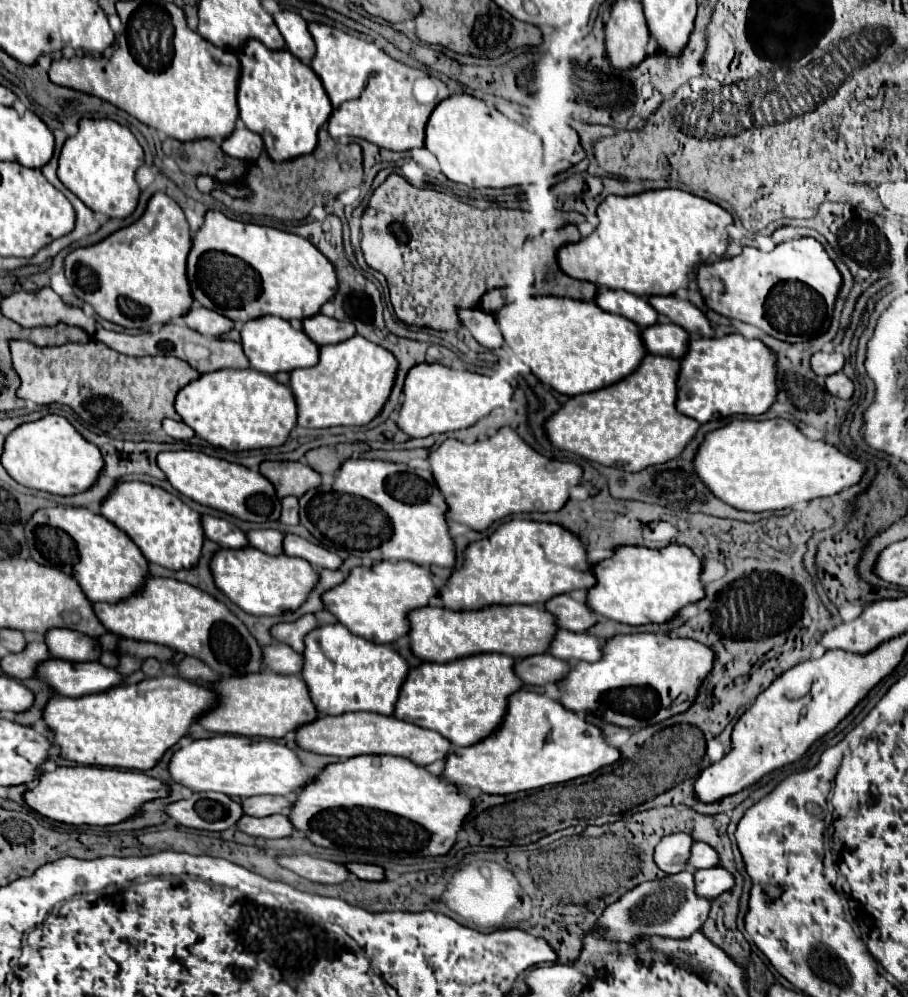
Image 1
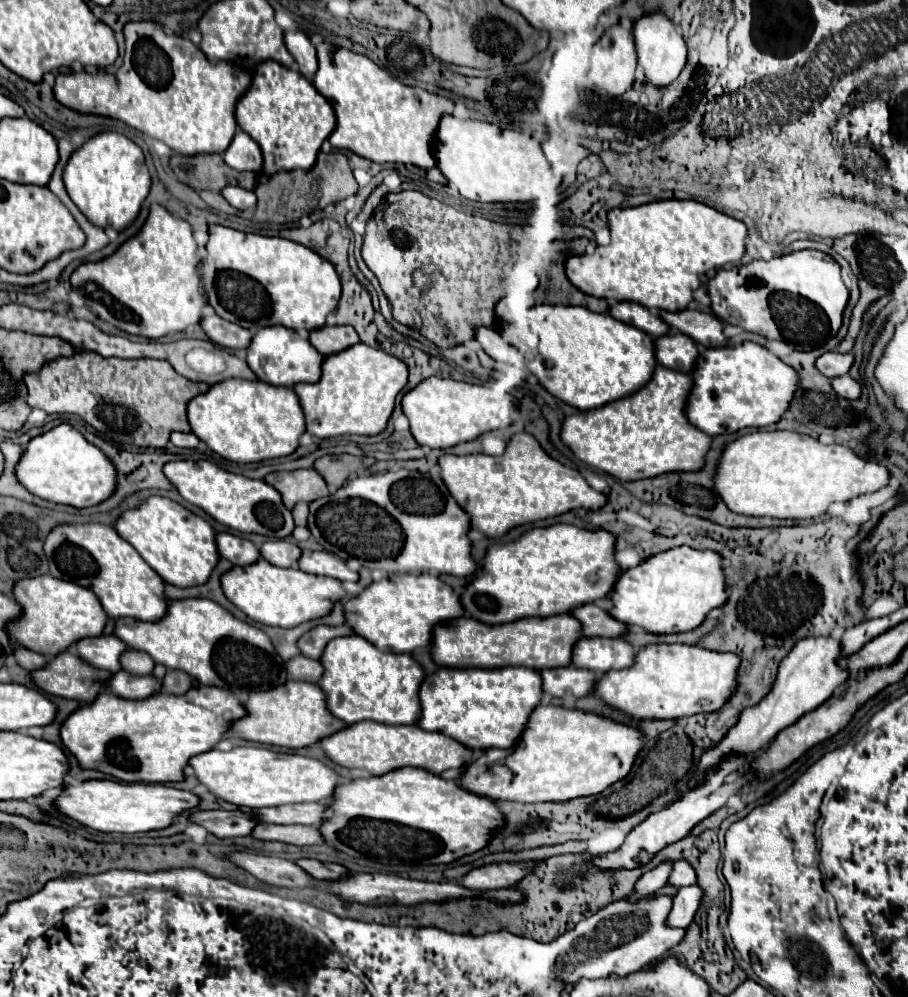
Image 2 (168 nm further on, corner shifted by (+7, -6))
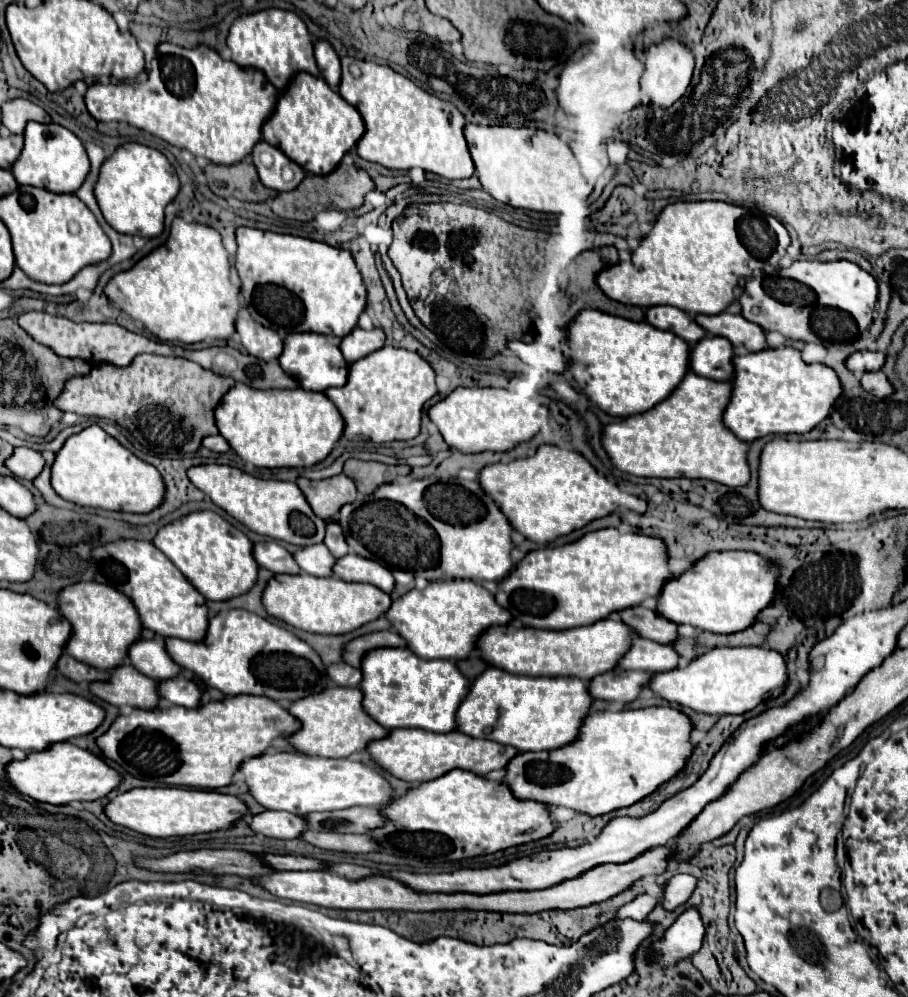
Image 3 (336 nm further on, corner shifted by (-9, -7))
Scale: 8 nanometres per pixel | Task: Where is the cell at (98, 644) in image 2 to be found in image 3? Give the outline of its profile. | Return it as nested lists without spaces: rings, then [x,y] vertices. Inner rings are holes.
[[[154,636],[152,640],[136,640],[134,644],[130,644],[128,660],[138,668],[138,672],[152,680],[168,680],[178,676],[180,666],[172,662],[168,652],[164,650],[166,648],[160,636]]]

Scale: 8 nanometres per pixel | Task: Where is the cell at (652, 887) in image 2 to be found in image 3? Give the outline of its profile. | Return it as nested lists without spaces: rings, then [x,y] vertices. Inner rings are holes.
[[[640,894],[636,896],[632,902],[628,902],[626,906],[622,906],[616,914],[616,918],[632,918],[632,920],[644,920],[652,910],[654,906],[658,904],[660,900],[656,896],[650,896],[650,894]]]

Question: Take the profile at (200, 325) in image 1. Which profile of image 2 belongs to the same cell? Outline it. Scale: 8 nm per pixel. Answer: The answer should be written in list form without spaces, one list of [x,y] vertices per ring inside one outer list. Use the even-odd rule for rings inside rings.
[[[209,305],[202,310],[202,323],[200,325],[214,343],[218,343],[226,349],[248,349],[248,345],[252,341],[252,333],[248,329],[218,317]]]

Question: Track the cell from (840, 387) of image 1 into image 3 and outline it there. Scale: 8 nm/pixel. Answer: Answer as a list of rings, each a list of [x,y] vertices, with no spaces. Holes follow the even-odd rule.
[[[866,372],[860,382],[862,382],[862,388],[874,396],[886,398],[892,394],[892,386],[882,372]]]

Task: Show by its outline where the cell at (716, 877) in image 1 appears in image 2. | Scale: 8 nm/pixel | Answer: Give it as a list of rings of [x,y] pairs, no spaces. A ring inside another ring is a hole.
[[[688,885],[678,889],[676,897],[672,899],[672,909],[666,917],[666,925],[674,929],[688,929],[694,919],[696,907],[700,907],[700,887]]]

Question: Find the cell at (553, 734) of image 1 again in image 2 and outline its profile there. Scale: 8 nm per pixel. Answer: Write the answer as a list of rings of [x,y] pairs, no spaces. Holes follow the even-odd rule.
[[[540,705],[526,727],[526,747],[486,749],[480,759],[466,765],[460,785],[486,799],[518,801],[518,803],[566,803],[576,797],[600,795],[614,783],[628,777],[638,753],[644,747],[644,733],[638,727],[612,721],[608,717],[586,713],[580,709],[564,709],[554,705]]]

